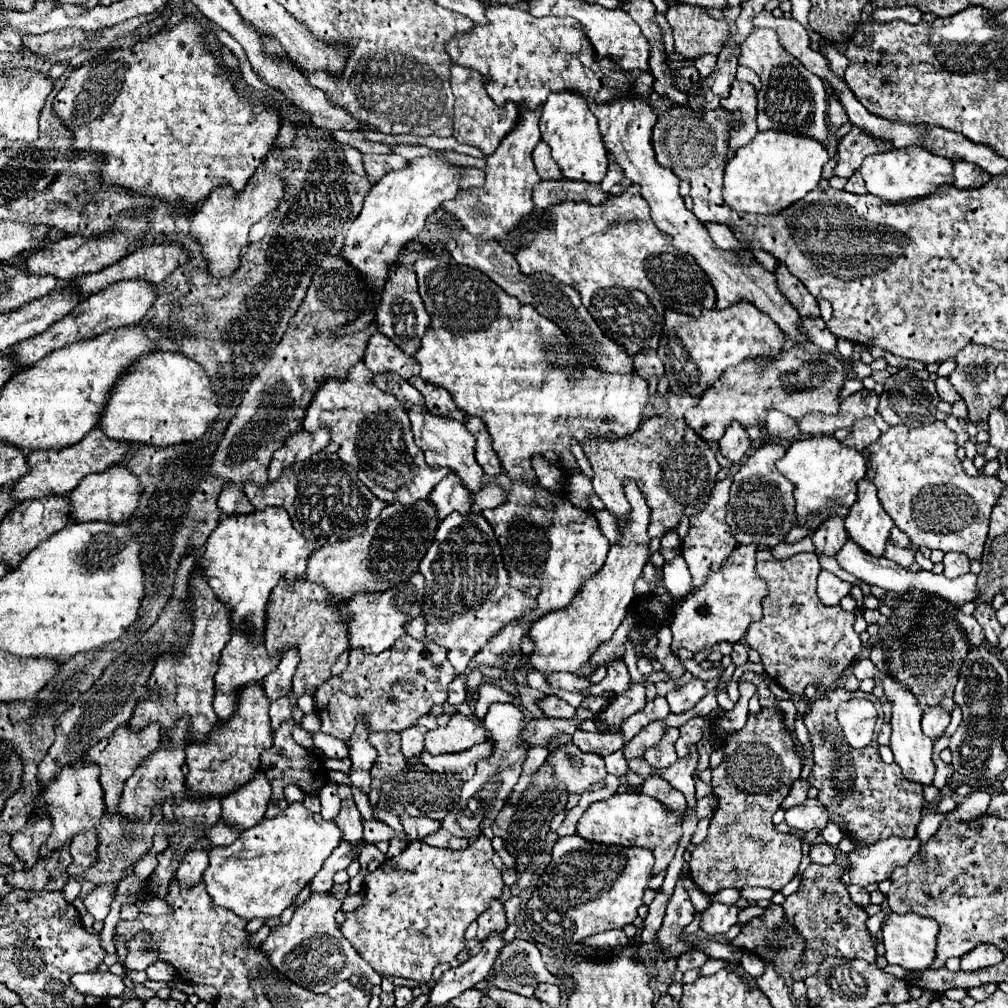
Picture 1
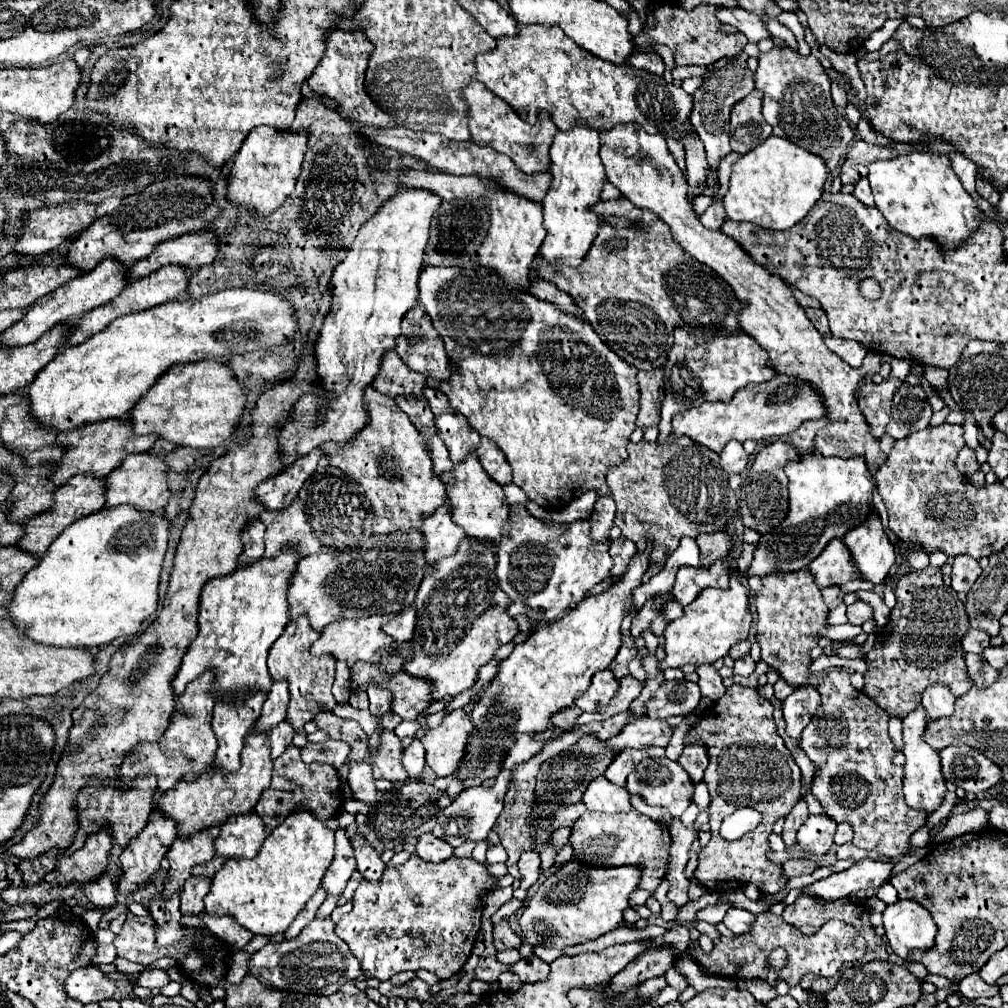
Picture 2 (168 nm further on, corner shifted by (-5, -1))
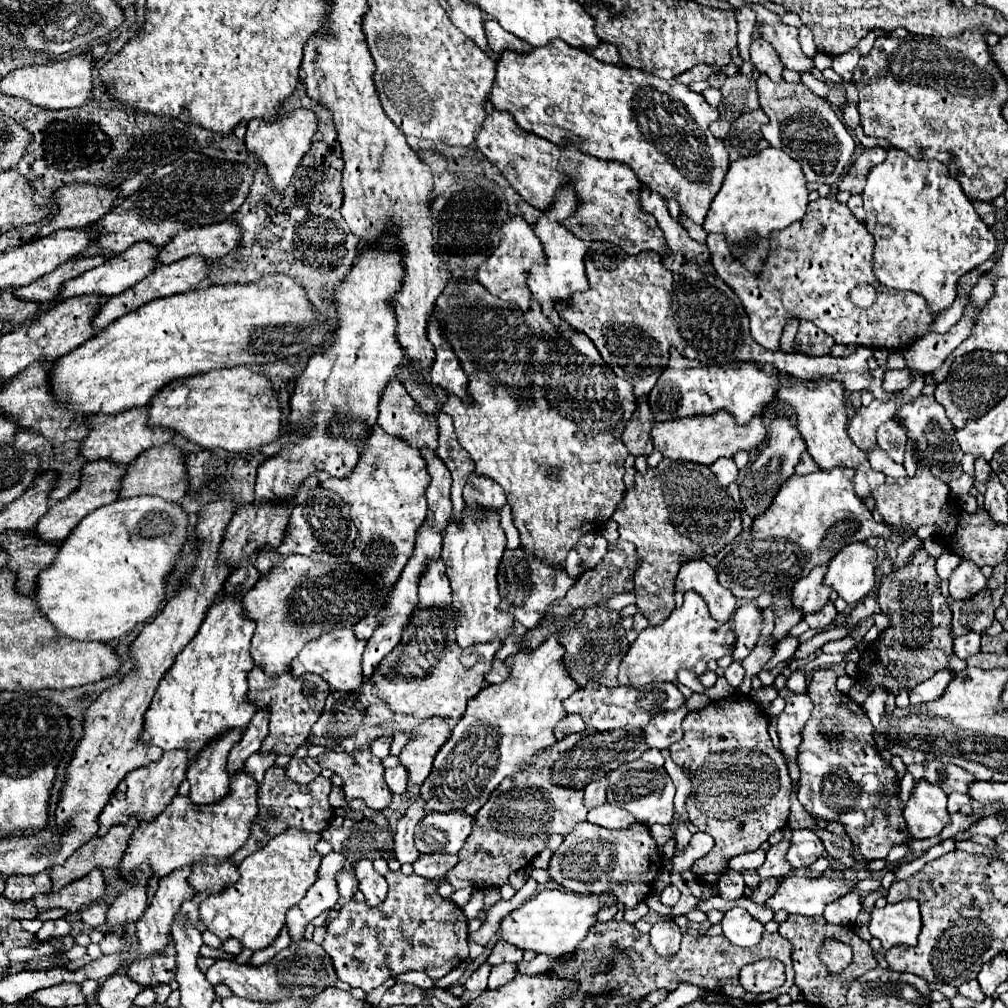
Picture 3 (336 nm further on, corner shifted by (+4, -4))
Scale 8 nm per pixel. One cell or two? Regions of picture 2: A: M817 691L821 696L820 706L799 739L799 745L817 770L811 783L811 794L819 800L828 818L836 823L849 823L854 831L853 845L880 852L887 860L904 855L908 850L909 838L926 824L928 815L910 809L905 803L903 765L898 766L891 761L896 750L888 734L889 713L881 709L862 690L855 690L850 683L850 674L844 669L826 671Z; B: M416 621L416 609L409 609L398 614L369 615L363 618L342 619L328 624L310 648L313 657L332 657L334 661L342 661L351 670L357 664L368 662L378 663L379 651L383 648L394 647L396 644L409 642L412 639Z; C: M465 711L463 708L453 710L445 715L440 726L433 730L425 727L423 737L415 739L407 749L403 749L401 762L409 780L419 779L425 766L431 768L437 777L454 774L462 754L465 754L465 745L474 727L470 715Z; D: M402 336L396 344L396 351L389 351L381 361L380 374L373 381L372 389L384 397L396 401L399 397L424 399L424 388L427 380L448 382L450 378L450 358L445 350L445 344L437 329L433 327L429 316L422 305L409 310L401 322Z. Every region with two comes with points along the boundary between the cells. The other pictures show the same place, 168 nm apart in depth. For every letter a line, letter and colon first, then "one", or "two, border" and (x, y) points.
A: one
B: two, border (397, 614), (381, 626), (395, 644)
C: two, border (420, 739), (424, 752), (426, 765)
D: two, border (396, 351), (397, 355), (411, 369), (427, 379)

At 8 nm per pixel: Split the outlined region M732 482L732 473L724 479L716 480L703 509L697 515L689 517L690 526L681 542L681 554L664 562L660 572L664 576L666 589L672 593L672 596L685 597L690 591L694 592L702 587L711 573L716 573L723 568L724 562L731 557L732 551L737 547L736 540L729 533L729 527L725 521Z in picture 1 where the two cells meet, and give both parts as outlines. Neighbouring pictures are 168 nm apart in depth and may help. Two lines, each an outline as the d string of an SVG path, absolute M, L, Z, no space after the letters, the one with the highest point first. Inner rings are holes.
M732 473L724 477L724 479L716 480L703 509L697 515L689 517L690 526L681 542L681 554L683 554L691 573L691 592L702 587L711 573L720 571L723 568L724 562L727 561L728 557L731 557L732 551L737 547L736 540L729 533L729 527L725 521L732 482Z
M683 554L676 555L674 559L665 561L660 570L664 576L666 589L672 593L672 596L687 596L691 590L691 573L688 569Z

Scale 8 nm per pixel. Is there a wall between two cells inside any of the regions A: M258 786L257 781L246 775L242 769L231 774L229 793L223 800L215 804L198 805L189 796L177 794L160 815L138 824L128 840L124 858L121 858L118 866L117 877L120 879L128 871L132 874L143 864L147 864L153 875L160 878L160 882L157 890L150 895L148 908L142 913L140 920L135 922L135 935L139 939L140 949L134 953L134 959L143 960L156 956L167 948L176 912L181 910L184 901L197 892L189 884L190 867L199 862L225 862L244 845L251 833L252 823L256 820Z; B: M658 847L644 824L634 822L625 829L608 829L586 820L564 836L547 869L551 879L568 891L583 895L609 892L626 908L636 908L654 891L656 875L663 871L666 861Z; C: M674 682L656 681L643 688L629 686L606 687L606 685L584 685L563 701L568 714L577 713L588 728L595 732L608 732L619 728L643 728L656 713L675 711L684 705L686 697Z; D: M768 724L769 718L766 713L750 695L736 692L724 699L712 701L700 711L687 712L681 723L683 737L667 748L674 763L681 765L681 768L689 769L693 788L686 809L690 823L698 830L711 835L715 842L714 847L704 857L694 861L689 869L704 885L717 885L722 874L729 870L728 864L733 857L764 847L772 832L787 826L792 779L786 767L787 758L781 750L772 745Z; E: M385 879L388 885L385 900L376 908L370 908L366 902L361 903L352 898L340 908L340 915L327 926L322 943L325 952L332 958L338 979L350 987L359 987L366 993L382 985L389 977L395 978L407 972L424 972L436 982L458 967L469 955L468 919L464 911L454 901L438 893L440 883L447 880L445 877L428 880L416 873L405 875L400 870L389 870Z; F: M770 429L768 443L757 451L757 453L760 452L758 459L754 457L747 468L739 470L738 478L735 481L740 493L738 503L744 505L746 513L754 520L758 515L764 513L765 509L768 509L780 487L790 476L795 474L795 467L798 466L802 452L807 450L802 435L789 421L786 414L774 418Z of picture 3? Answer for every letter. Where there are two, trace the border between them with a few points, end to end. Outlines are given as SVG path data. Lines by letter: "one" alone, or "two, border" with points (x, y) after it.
A: two, border (189, 867), (176, 868), (171, 873), (160, 878)
B: one
C: one
D: one
E: one
F: one

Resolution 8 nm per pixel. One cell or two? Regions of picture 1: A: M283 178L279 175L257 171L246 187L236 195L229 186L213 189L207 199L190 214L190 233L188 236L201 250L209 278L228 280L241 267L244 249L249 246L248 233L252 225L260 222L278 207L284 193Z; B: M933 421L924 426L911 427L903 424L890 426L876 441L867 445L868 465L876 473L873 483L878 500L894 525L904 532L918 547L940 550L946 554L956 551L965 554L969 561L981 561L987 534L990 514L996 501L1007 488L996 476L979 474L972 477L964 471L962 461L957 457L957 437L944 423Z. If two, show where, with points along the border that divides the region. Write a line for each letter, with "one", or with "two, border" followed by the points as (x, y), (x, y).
A: one
B: one

